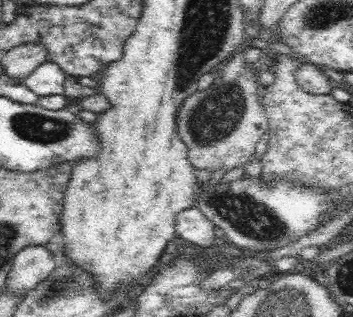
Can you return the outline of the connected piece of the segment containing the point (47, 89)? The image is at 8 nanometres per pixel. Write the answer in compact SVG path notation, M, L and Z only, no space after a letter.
M48 61L42 63L28 77L23 79L23 84L36 95L64 94L65 73L56 63Z

